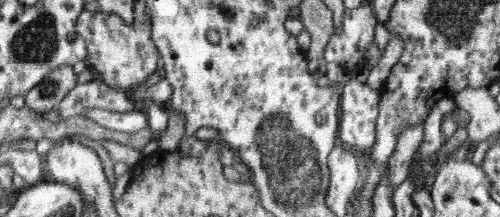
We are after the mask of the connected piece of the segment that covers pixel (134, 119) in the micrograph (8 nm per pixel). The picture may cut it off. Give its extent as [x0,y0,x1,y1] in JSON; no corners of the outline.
[83,107,149,132]

